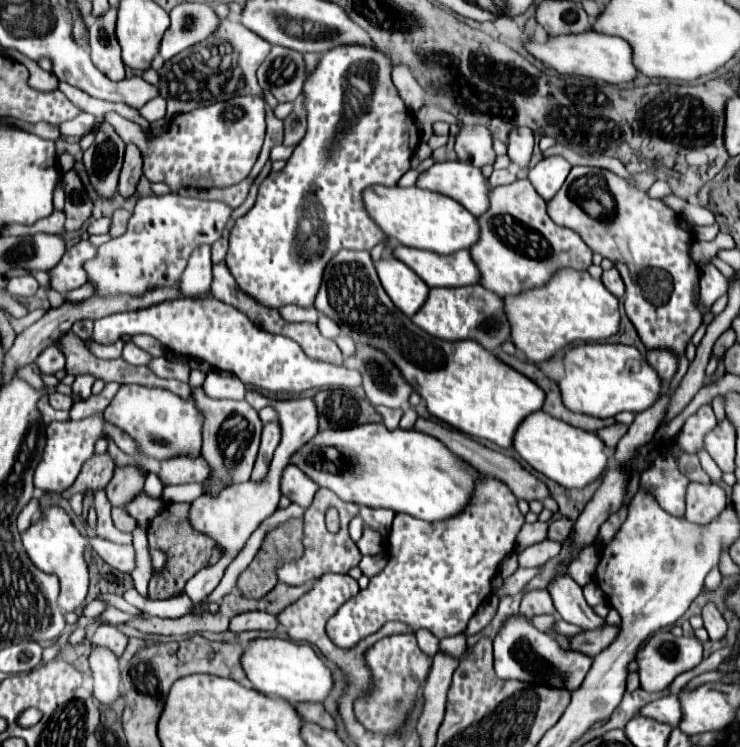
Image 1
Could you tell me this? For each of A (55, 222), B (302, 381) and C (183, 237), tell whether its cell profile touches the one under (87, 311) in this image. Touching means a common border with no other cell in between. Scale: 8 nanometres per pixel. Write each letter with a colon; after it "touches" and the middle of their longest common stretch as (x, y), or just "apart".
A: apart
B: touches (138, 308)
C: touches (133, 296)

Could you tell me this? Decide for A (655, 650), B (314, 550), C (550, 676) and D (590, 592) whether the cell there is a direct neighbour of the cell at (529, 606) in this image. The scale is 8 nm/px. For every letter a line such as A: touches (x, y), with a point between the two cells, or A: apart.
A: apart
B: apart
C: touches (525, 616)
D: apart

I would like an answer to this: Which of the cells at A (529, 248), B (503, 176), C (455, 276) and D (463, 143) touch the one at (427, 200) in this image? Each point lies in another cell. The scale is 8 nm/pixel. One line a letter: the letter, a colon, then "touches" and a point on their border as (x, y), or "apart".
A: touches (478, 234)
B: apart
C: touches (430, 251)
D: apart

